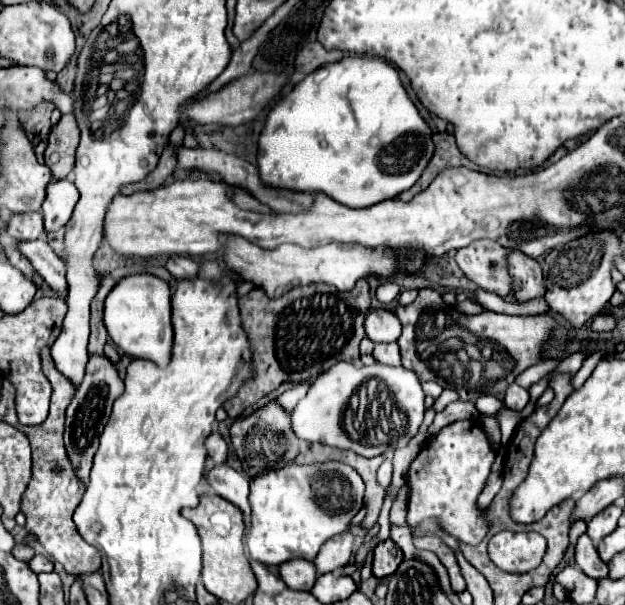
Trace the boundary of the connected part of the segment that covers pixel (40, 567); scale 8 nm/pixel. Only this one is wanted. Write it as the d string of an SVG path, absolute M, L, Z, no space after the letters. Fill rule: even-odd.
M35 554L35 556L27 562L27 566L29 566L35 574L51 572L51 570L53 570L53 562L51 562L51 560L47 560L45 556L39 556L39 554Z

